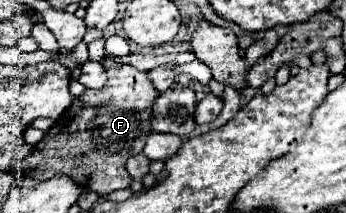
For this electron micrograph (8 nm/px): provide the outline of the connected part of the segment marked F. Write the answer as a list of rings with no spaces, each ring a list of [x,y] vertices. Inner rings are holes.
[[[116,66],[108,70],[108,82],[100,90],[84,90],[72,100],[70,108],[56,120],[46,132],[44,140],[38,142],[28,160],[18,170],[18,176],[46,180],[56,174],[72,178],[76,184],[94,190],[100,196],[108,196],[118,188],[126,188],[132,176],[126,172],[126,160],[140,154],[146,138],[150,136],[152,104],[158,98],[148,74],[140,74],[130,86],[118,86]]]

